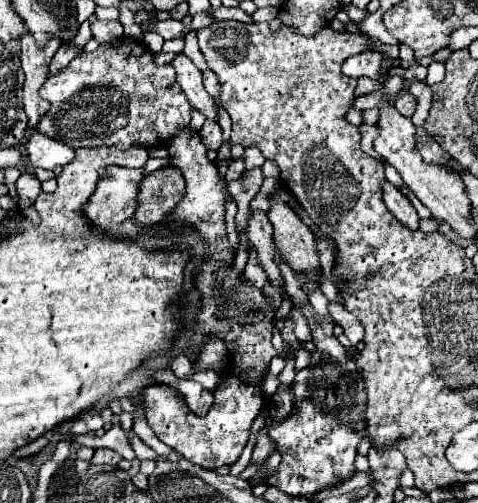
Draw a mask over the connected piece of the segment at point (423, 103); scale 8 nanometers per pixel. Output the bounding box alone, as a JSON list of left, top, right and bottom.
[407,79,431,127]

